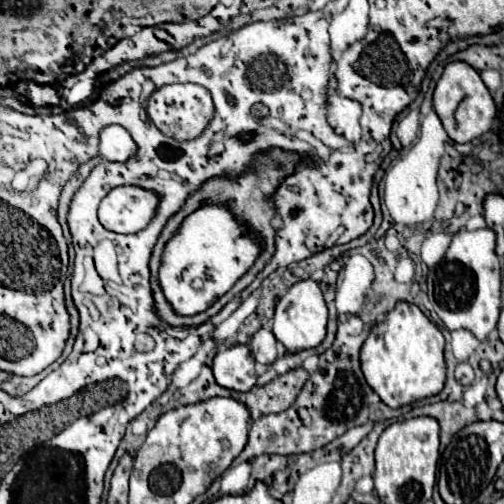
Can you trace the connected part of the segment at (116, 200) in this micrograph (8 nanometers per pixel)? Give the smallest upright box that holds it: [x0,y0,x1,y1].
[99,186,159,234]

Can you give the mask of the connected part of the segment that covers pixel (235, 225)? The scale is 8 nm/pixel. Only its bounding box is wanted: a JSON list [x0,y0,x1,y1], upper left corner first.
[159,206,261,314]

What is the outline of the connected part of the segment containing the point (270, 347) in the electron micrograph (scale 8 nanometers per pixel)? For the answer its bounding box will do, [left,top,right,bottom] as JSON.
[249,328,277,364]

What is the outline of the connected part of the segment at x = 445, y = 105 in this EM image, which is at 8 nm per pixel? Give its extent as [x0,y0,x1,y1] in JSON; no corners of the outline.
[433,60,497,142]

